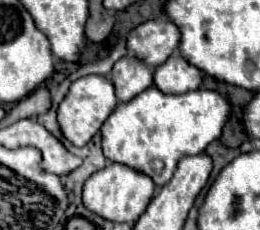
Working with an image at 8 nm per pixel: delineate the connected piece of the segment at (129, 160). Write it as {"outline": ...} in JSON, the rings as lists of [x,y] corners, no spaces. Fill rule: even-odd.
{"outline":[[[148,87],[134,99],[118,103],[110,117],[104,121],[102,151],[108,161],[132,167],[138,173],[158,179],[162,185],[172,177],[178,161],[186,155],[202,153],[222,133],[226,119],[230,117],[230,103],[216,91],[198,89],[182,95],[166,95],[156,87]],[[152,159],[164,161],[164,173],[156,175],[150,169]]]}

